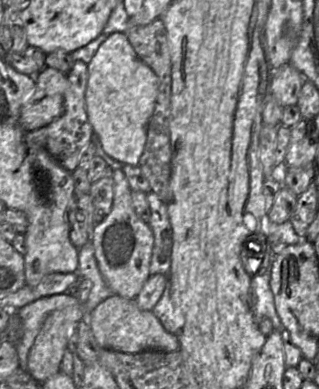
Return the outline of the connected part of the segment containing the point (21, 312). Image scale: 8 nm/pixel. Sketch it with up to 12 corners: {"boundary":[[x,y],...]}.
{"boundary":[[63,292],[37,299],[16,310],[23,335],[16,344],[21,369],[47,315],[77,305]]}

